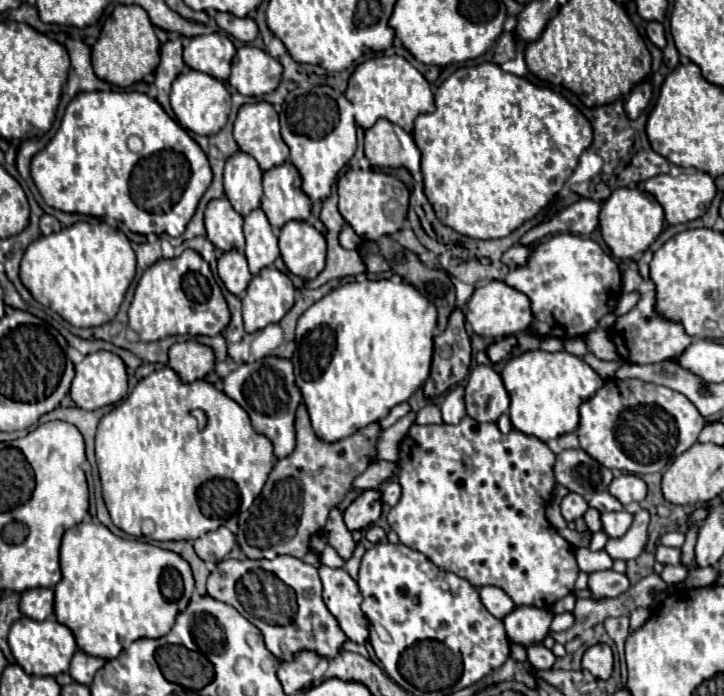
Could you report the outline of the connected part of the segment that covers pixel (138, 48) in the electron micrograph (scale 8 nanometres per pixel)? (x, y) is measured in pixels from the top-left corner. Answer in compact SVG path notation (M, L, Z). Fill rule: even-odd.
M116 6L112 16L102 26L98 42L92 46L92 66L96 76L114 86L126 88L152 74L160 62L160 42L148 14L140 6Z

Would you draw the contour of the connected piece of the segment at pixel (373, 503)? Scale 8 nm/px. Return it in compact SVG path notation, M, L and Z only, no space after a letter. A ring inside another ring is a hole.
M364 490L344 512L348 530L364 530L380 518L380 490Z

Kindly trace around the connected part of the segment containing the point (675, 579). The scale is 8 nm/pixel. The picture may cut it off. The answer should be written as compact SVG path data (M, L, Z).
M664 566L660 576L666 584L678 584L678 582L684 582L686 574L688 574L686 566Z

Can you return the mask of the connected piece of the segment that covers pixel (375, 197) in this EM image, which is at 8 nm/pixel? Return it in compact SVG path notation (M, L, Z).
M346 170L340 180L338 180L338 196L340 196L340 214L344 216L344 220L354 228L354 232L358 236L362 236L364 240L378 240L380 236L388 236L398 232L398 228L402 226L402 222L406 220L406 212L408 212L408 190L406 186L396 180L390 174L378 172L378 170Z

